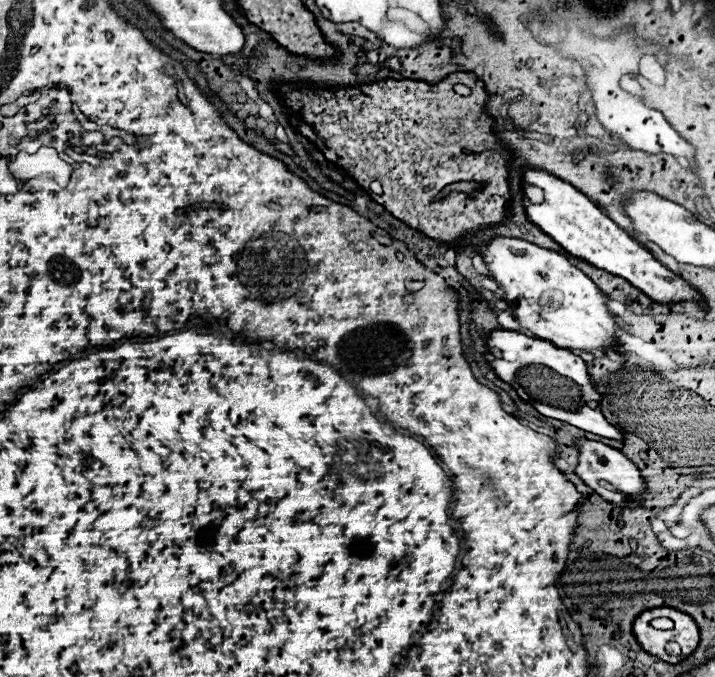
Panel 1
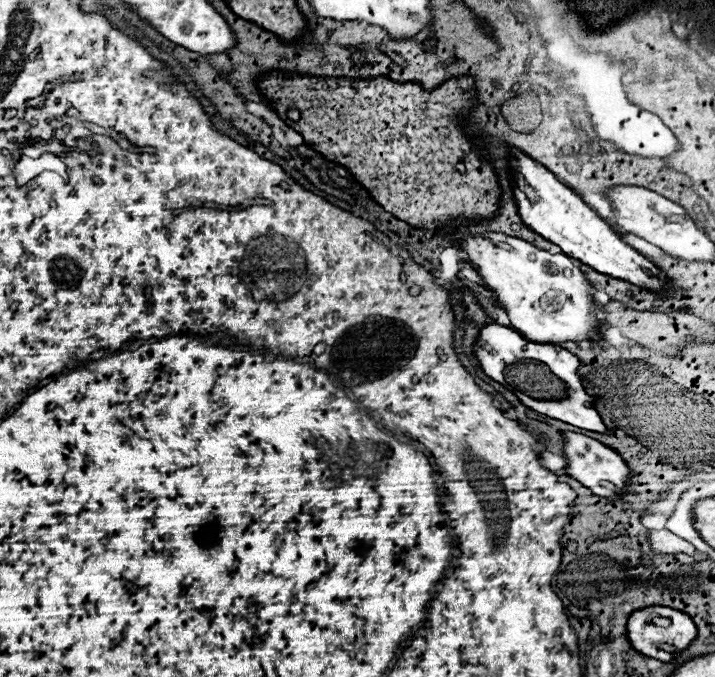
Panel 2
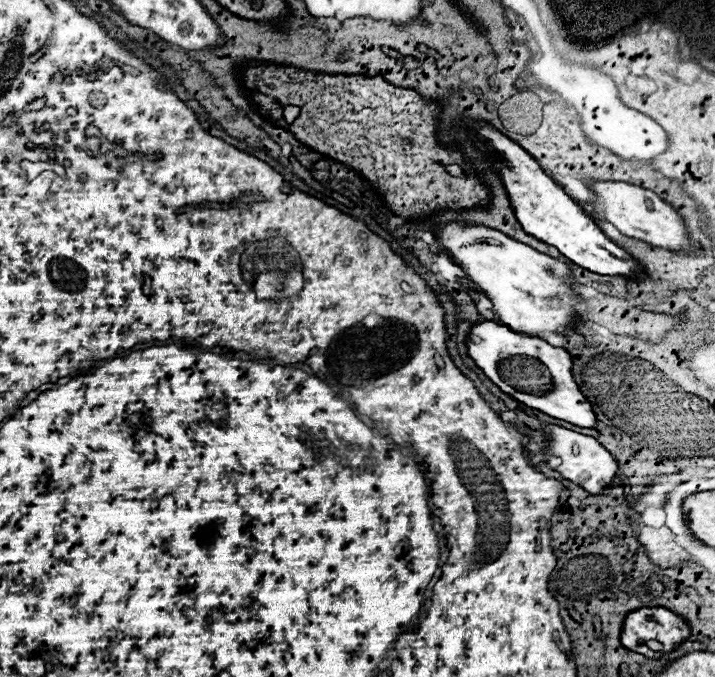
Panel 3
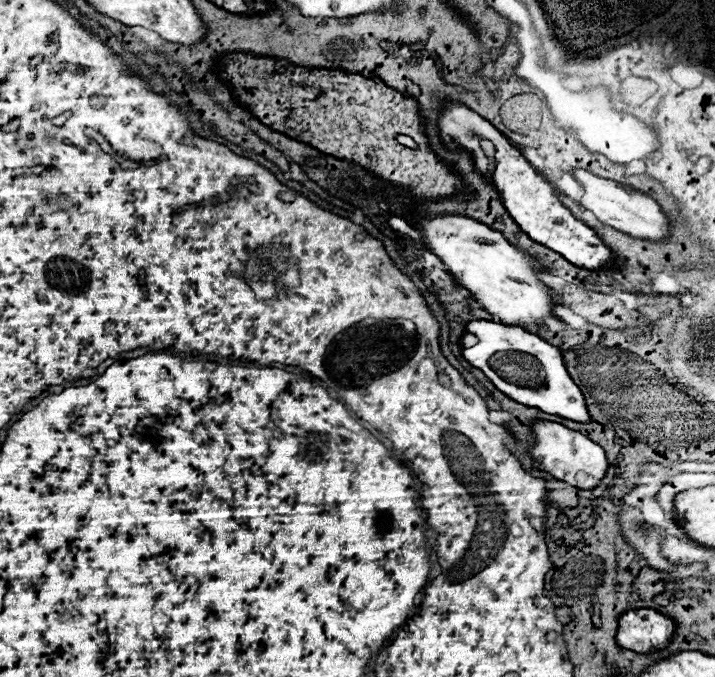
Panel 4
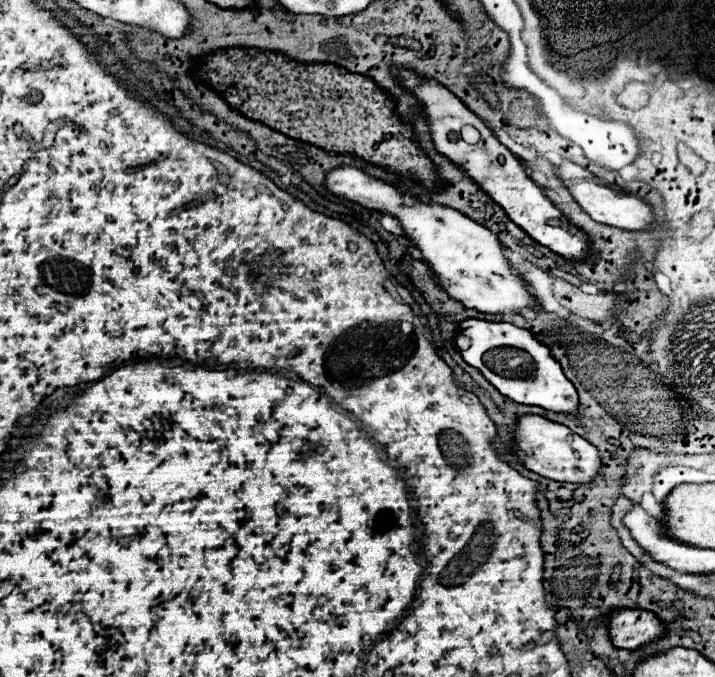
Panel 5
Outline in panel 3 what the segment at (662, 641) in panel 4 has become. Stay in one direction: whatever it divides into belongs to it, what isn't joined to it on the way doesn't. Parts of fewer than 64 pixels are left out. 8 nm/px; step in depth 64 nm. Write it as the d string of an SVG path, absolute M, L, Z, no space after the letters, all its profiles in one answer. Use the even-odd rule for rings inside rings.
M640 608L626 616L622 628L622 644L638 654L648 658L662 658L668 652L676 650L692 634L690 624L666 610L666 608ZM656 640L662 644L662 650L652 650L650 642Z

